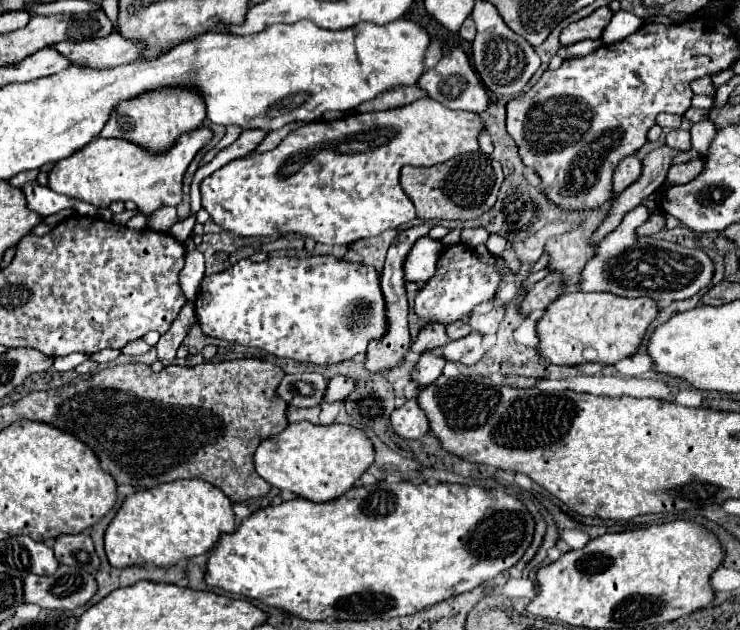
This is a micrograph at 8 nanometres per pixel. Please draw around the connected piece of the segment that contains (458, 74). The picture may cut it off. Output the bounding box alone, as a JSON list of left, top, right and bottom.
[418,48,488,114]

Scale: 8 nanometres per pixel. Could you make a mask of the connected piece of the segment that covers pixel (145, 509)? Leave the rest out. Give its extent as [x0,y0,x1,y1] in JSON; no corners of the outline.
[104,480,234,568]

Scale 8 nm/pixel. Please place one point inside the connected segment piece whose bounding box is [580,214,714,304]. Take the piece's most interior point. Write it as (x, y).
(626, 264)

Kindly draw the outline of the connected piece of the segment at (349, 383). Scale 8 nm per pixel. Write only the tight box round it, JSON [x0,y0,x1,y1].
[324,376,354,404]

